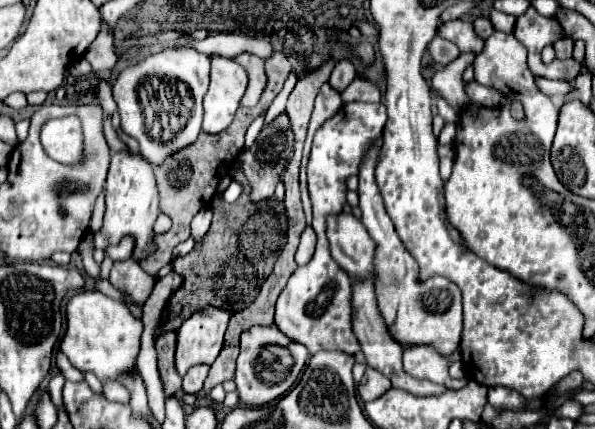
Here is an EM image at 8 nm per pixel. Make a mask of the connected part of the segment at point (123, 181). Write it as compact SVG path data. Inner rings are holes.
M119 150L113 154L105 186L105 202L107 212L101 232L94 234L94 247L98 249L119 244L119 240L129 234L135 238L135 252L133 252L135 262L153 252L153 244L149 244L149 240L153 238L153 222L159 214L159 198L157 198L157 182L153 166L141 154L131 154L129 150Z

